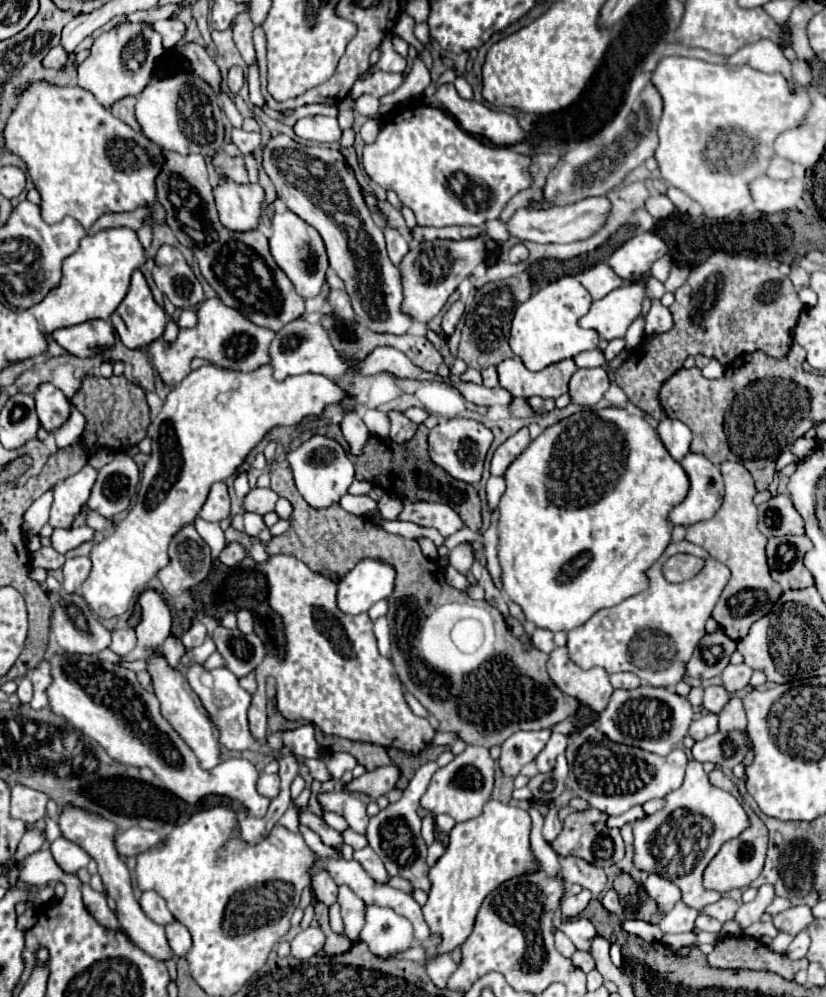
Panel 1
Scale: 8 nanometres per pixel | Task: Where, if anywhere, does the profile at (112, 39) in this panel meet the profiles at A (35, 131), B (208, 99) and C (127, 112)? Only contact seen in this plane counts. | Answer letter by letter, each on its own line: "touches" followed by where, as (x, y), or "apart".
A: touches (93, 95)
B: touches (144, 87)
C: touches (121, 99)

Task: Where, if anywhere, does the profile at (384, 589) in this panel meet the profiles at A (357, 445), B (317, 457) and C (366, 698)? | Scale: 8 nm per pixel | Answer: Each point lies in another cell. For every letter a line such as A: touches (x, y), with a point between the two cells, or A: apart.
A: apart
B: apart
C: touches (340, 609)

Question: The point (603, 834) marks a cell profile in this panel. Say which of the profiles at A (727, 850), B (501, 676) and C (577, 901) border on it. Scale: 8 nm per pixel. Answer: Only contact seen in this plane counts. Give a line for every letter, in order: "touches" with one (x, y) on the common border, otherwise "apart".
A: apart
B: apart
C: apart

